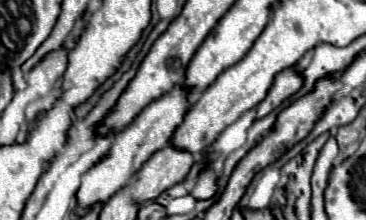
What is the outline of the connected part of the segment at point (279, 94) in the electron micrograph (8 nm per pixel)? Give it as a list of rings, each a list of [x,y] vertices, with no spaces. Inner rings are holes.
[[[288,68],[284,72],[280,72],[274,78],[272,88],[268,90],[266,98],[256,106],[256,118],[264,118],[266,114],[270,114],[274,108],[278,108],[286,98],[290,98],[294,92],[298,92],[298,88],[302,86],[302,78],[300,74],[296,74],[294,68]]]

